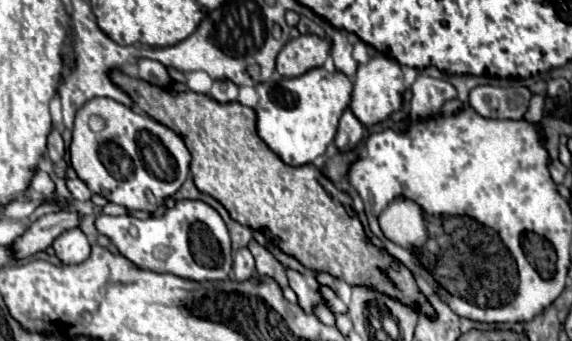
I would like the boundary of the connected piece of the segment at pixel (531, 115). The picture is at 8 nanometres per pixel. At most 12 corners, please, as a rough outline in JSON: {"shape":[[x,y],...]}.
{"shape":[[534,96],[530,100],[524,120],[530,124],[540,124],[542,96]]}

